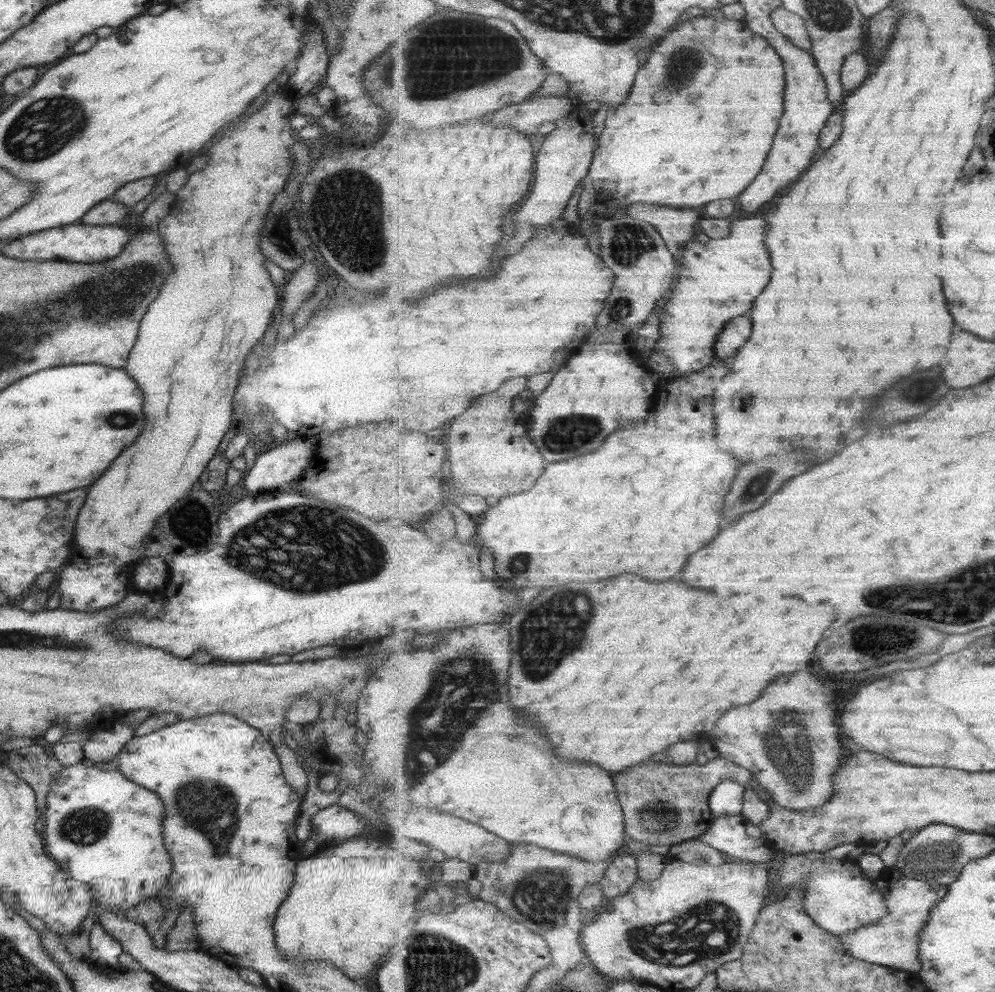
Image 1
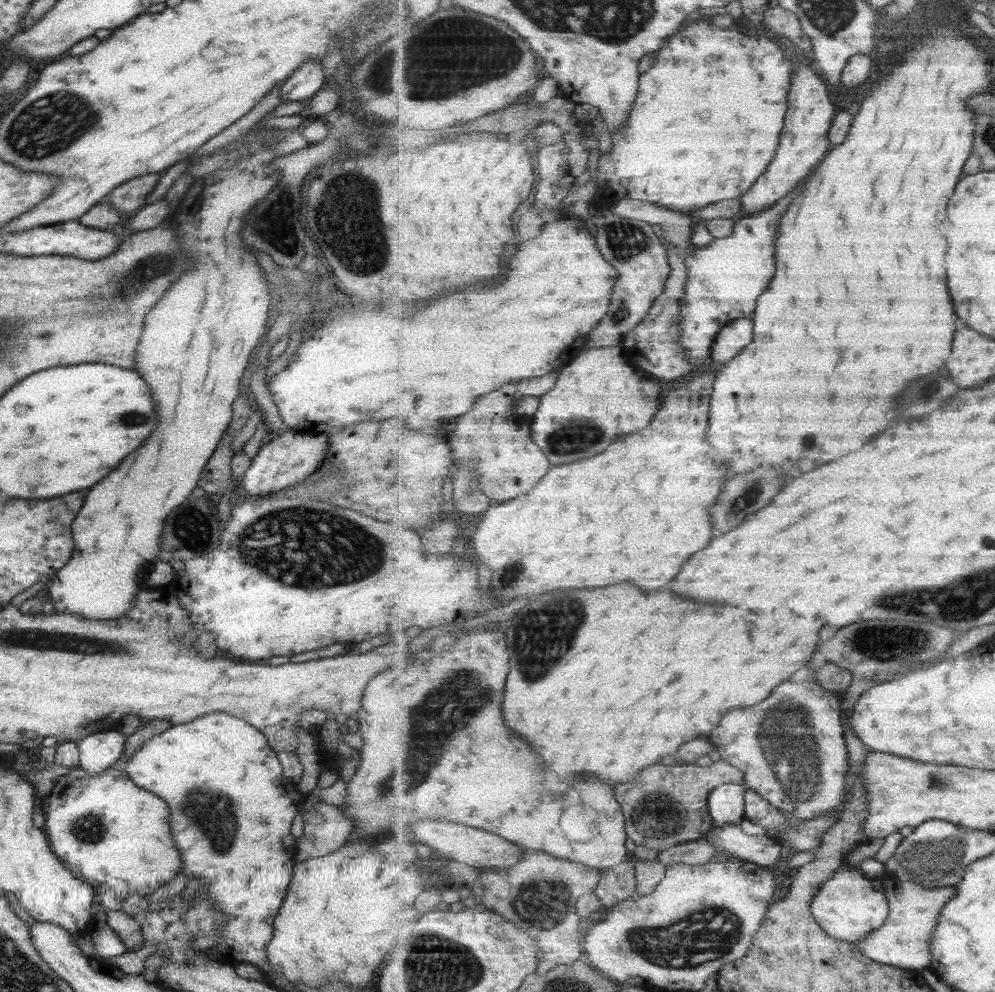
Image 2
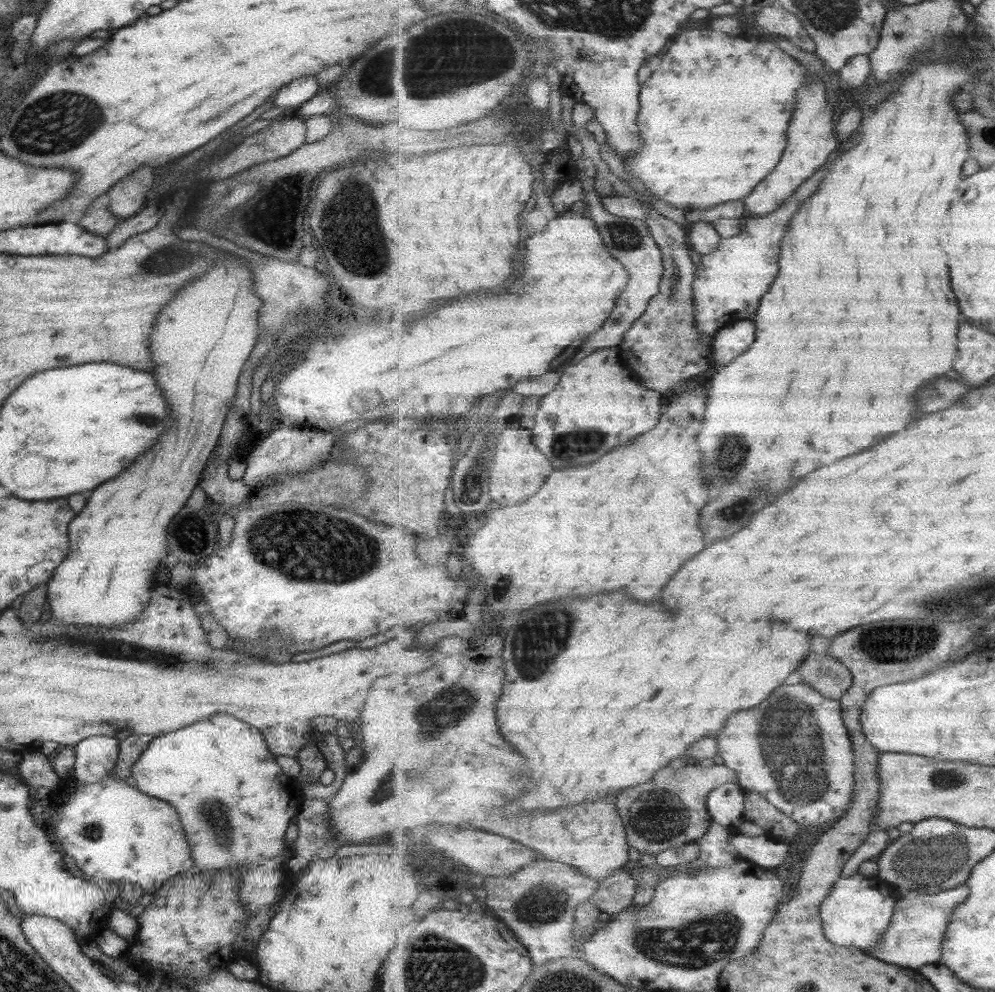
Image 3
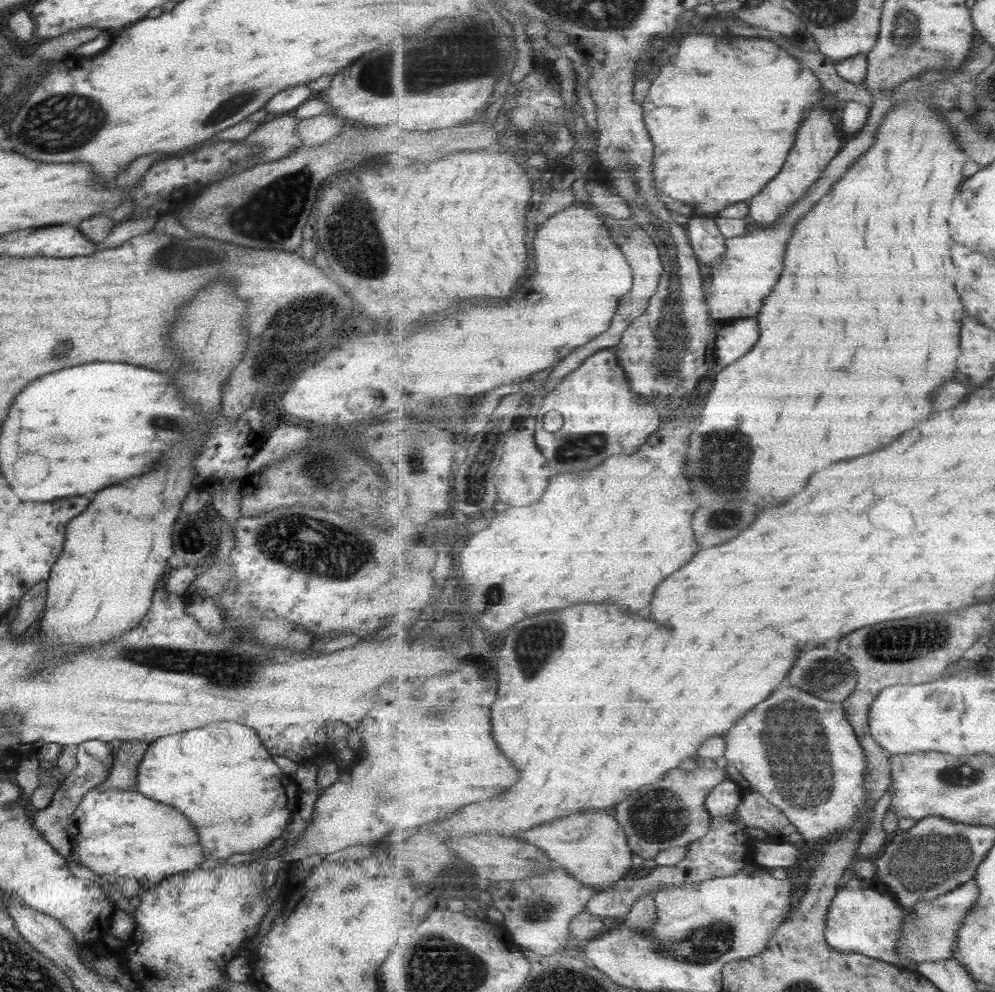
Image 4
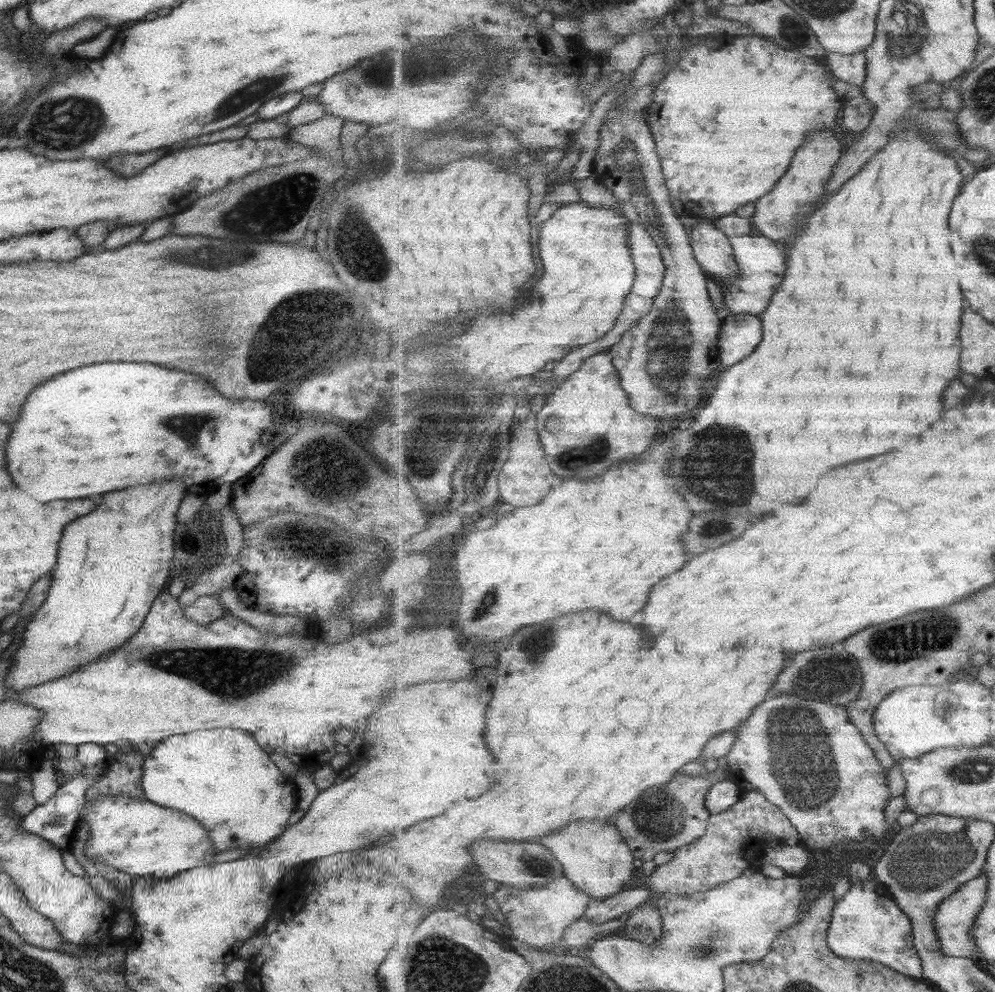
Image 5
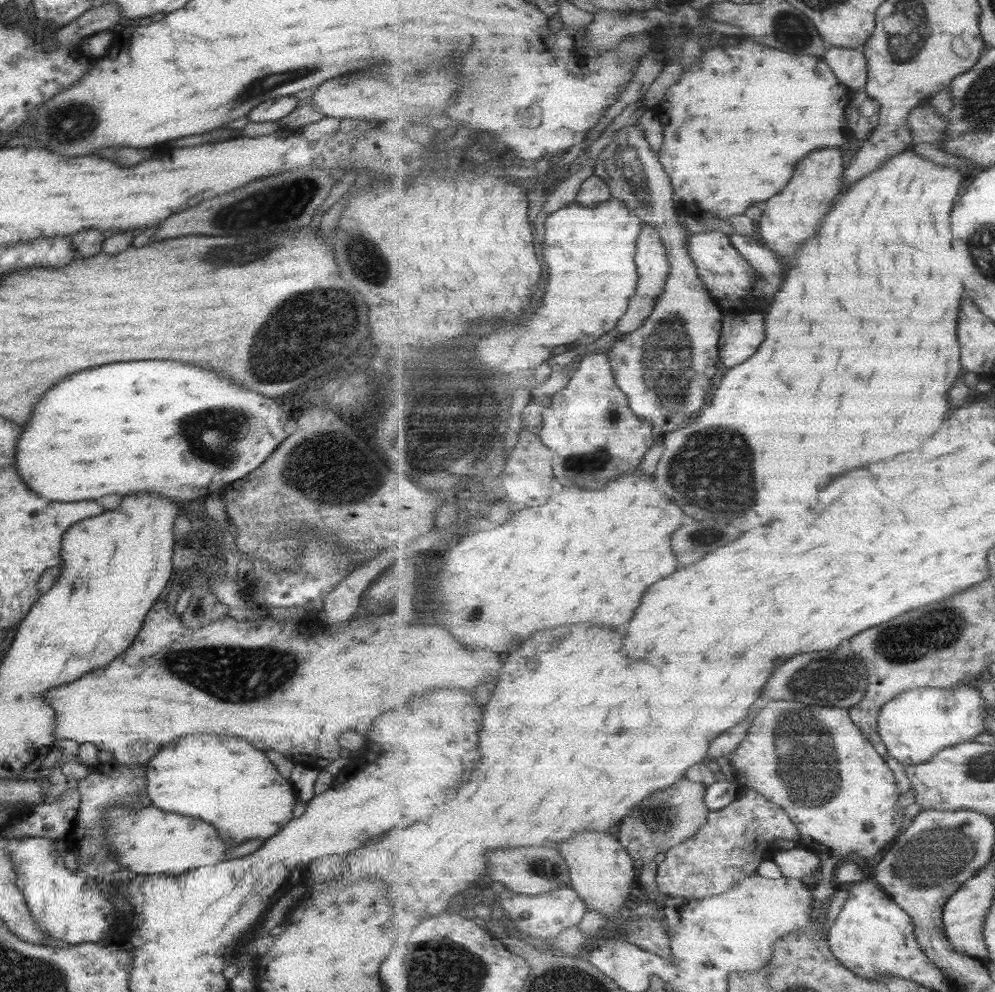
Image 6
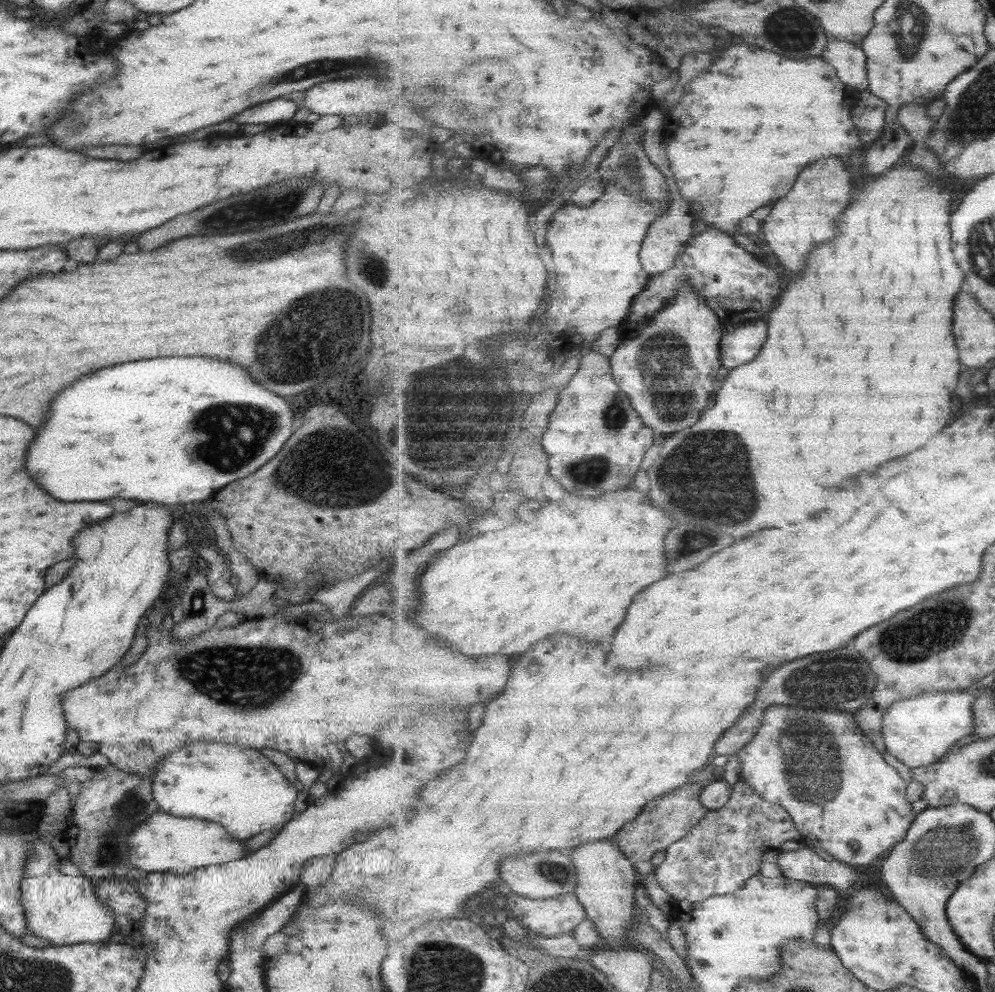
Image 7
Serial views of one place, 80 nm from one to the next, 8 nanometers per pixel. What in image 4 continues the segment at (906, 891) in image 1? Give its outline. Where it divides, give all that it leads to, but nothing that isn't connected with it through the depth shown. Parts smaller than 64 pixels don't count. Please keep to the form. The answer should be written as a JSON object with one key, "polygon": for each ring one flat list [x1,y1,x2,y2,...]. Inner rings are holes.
{"polygon":[[973,879,933,900,921,900,912,910,906,910,906,919,902,926,904,936,898,946,901,958,904,961,916,962,917,965,925,961,952,960,956,954,958,932,979,895,978,882]]}

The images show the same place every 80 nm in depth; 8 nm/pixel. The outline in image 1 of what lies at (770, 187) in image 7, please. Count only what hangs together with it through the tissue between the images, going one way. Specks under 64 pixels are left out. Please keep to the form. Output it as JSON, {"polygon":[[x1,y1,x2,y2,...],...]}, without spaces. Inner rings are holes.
{"polygon":[[695,17,681,22,673,31,669,32,657,46,650,51,651,57,640,68,636,76,636,84,633,85,632,94,625,104,615,107,610,111,605,120,605,129,599,136,599,147,592,162,589,174,583,180,583,191,579,197,577,212,579,217,597,223,599,218,617,218,625,216,629,205,639,202,651,202,663,206,685,209,693,208,701,210,709,202,719,198,733,198,739,196,763,170,763,164,773,148,775,134,781,124,781,116,785,110,785,68,784,58,777,53,774,46,764,37,753,32,747,25,735,19,715,20,713,17],[757,44,757,52,755,52],[663,48,663,50,661,50],[709,110,715,110,713,116,707,116]]}

